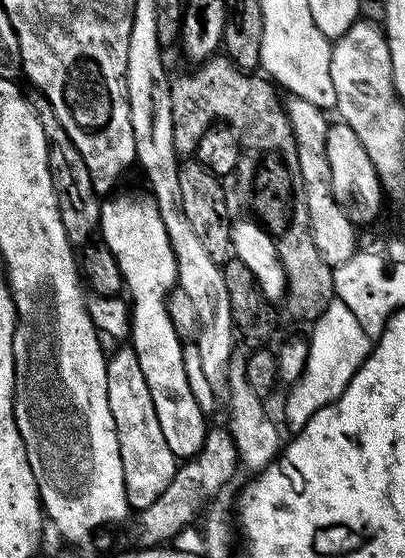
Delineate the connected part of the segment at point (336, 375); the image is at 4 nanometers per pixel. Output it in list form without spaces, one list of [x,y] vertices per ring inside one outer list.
[[[333,299],[330,307],[314,322],[316,329],[308,341],[308,358],[306,367],[297,381],[291,382],[288,398],[284,401],[284,421],[292,431],[299,431],[306,427],[306,423],[322,407],[338,400],[342,391],[350,383],[350,379],[358,371],[360,364],[372,352],[373,342],[362,331],[358,319],[346,307],[346,303]]]

